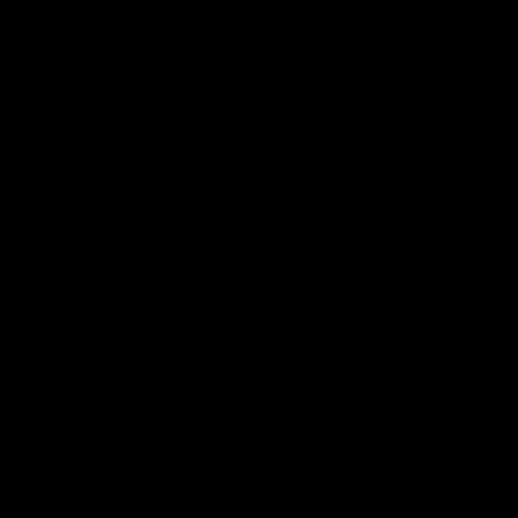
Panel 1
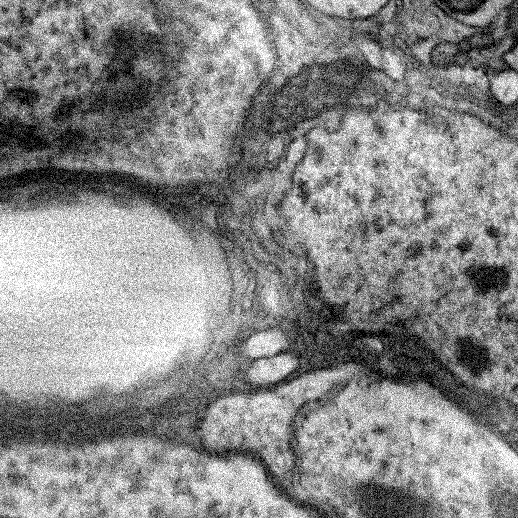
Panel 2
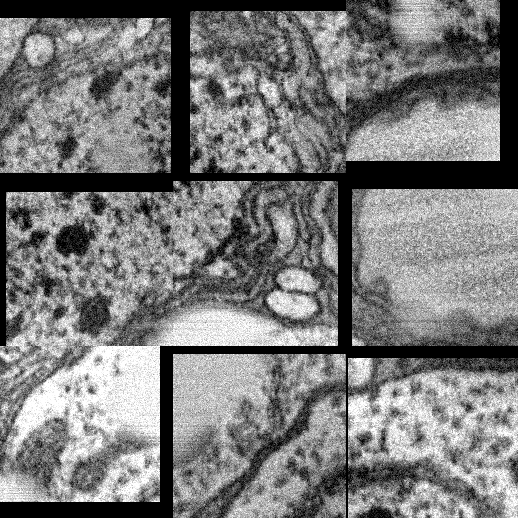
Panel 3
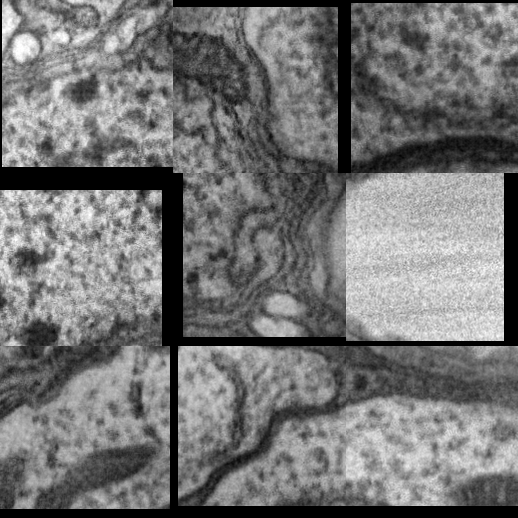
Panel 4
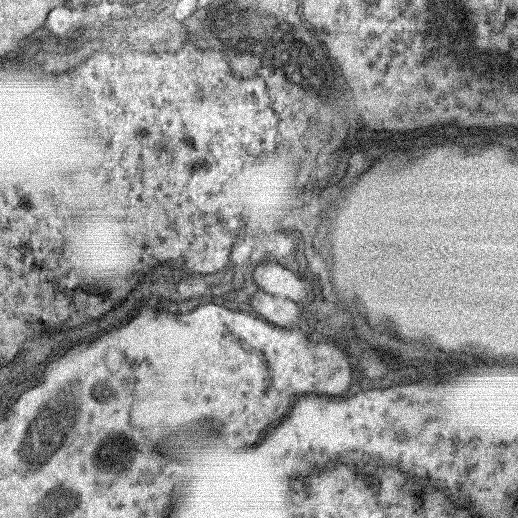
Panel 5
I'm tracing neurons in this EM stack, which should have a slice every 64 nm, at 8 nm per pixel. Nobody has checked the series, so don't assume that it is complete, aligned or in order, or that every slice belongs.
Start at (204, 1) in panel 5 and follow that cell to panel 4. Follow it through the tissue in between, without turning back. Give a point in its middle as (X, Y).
(146, 19)

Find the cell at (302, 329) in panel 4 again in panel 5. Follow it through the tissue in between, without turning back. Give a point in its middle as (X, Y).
(276, 309)

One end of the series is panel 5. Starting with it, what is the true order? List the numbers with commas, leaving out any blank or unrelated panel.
5, 2, 3, 4

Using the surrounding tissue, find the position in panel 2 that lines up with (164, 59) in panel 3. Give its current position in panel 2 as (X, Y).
(381, 106)

